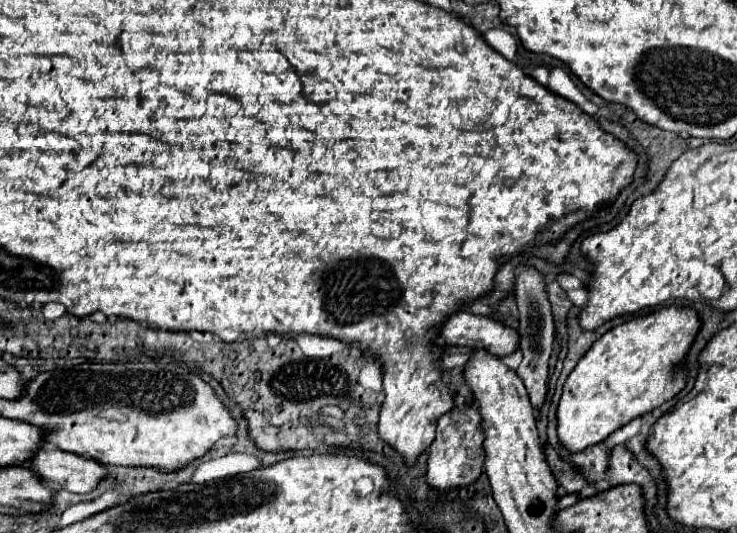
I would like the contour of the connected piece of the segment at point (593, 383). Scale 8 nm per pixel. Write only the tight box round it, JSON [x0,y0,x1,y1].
[556,307,700,453]

